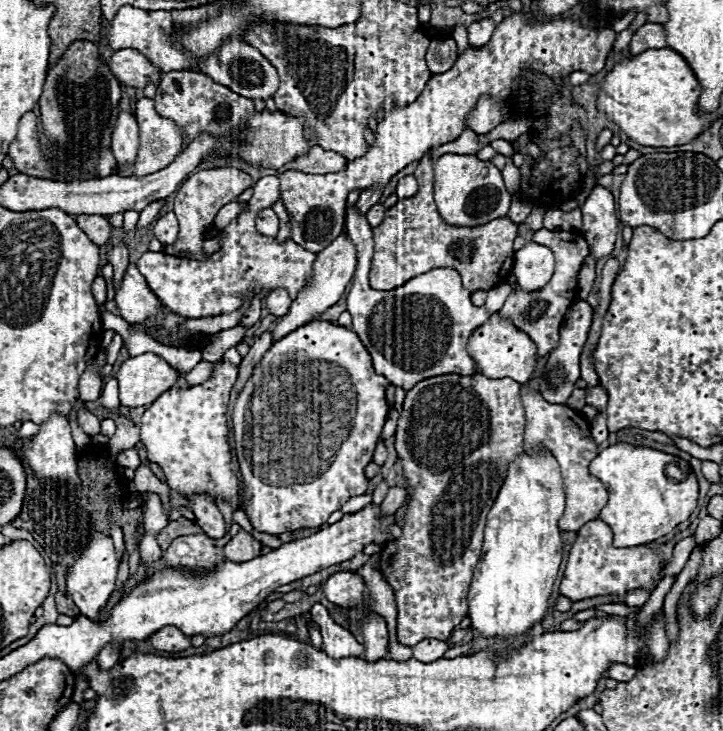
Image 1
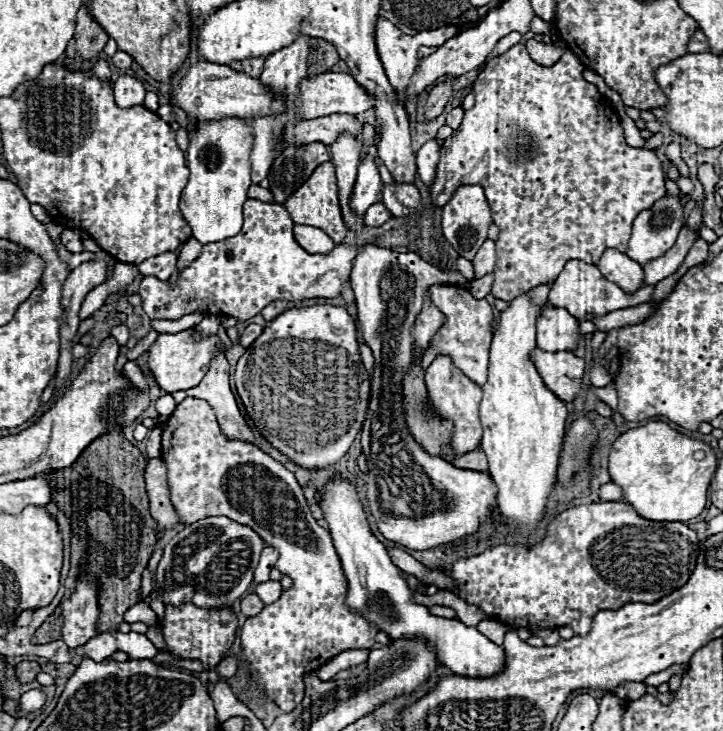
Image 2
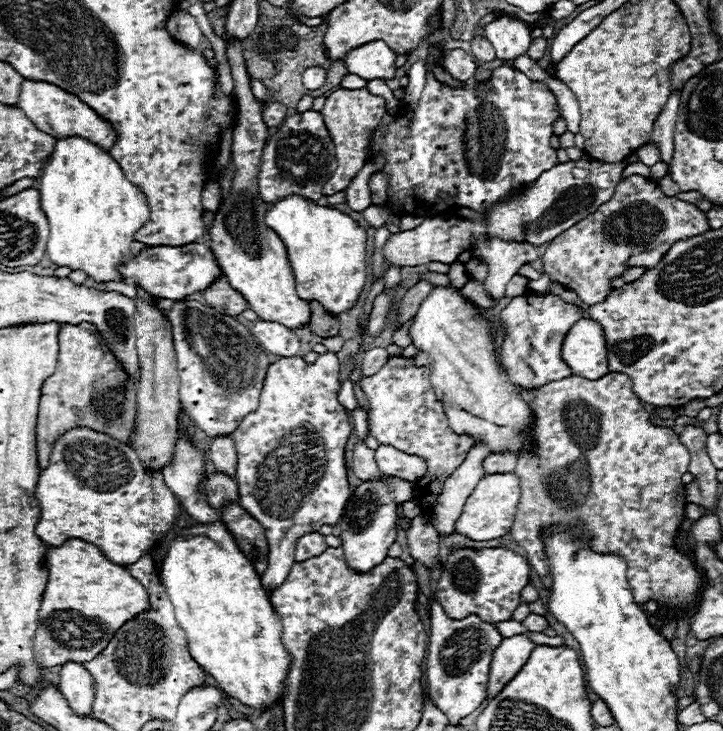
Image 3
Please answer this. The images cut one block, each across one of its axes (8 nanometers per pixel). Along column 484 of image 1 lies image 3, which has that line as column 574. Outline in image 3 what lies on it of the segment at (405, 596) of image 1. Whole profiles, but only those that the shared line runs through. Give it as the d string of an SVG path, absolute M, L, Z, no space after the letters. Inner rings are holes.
M608 372L606 376L598 378L598 380L586 380L586 378L580 378L580 376L568 376L568 378L562 378L562 380L556 380L552 384L546 384L544 388L540 390L522 390L522 396L524 396L524 402L530 404L530 408L536 412L538 416L538 430L536 430L536 440L538 440L538 448L540 448L540 458L534 460L534 456L520 456L518 458L518 466L514 470L514 474L520 478L520 504L518 504L518 510L516 510L516 518L514 518L514 524L510 528L510 534L512 538L526 550L526 558L528 558L528 564L538 572L538 576L542 578L542 584L546 588L550 588L552 584L552 578L550 578L550 570L548 570L548 560L544 556L544 550L542 550L542 542L540 542L540 528L542 526L550 526L550 524L586 524L586 534L592 536L592 546L596 552L620 552L620 556L626 558L626 564L628 564L628 584L632 588L632 594L636 596L636 602L638 604L644 604L648 600L656 600L660 606L672 610L672 614L678 614L678 610L692 610L696 606L696 600L698 600L698 592L704 584L704 578L700 576L698 568L694 568L694 564L684 556L680 554L676 548L674 548L674 536L676 536L676 530L678 526L682 524L682 520L686 518L684 516L684 508L686 508L686 500L684 500L684 484L682 484L682 474L686 472L688 468L688 462L690 462L690 456L688 456L688 450L680 444L678 440L678 434L670 428L660 428L660 426L654 426L650 422L650 416L648 412L644 410L642 402L636 398L636 394L632 392L632 382L628 376L624 374L618 374L618 372Z

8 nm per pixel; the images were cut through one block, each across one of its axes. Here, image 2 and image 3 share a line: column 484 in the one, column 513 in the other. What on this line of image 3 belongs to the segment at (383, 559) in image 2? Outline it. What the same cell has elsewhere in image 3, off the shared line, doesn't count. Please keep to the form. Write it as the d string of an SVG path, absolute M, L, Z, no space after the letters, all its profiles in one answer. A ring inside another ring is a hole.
M522 634L504 638L500 642L500 646L492 654L492 664L490 664L490 674L488 674L488 700L498 696L504 684L508 684L508 680L512 680L516 672L520 672L532 648L536 648L536 644L530 642Z

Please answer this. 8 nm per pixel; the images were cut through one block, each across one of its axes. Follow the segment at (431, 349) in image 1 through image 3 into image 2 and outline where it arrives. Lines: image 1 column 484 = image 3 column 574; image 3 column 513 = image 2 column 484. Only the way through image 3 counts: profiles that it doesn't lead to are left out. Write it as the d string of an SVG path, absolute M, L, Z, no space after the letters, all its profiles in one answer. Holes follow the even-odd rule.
M436 284L430 288L432 302L444 312L446 324L434 334L430 346L438 346L438 354L452 356L452 362L476 384L486 382L486 368L488 368L488 350L492 342L492 306L486 300L476 300L466 288L462 286L446 286Z

